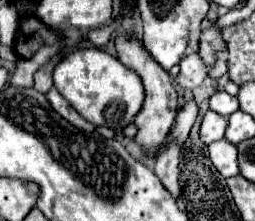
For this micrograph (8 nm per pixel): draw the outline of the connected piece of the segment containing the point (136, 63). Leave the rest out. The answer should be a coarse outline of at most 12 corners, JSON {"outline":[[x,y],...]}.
{"outline":[[117,37],[119,61],[141,77],[145,103],[135,143],[165,145],[177,115],[167,71],[135,37]]}

